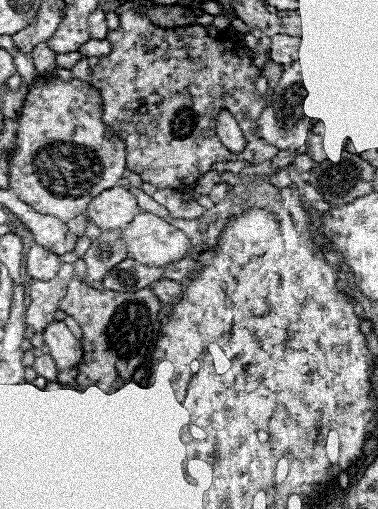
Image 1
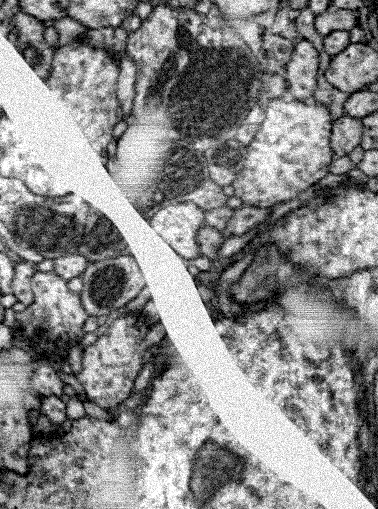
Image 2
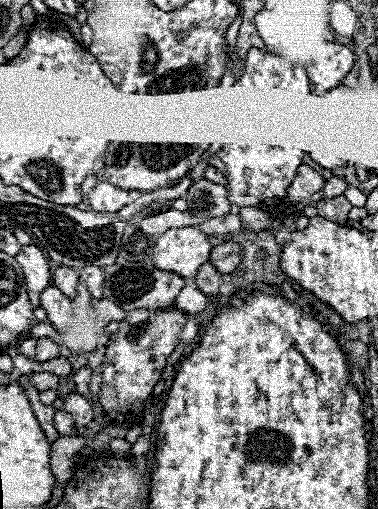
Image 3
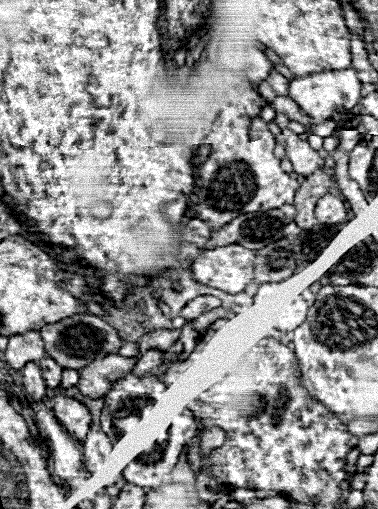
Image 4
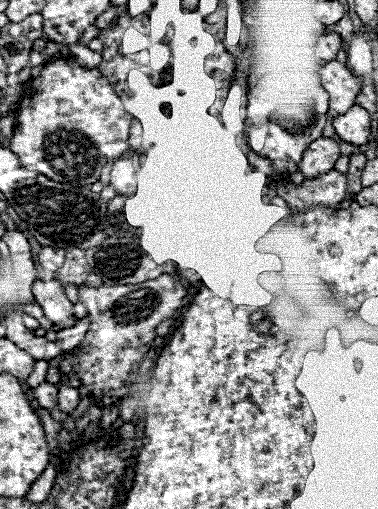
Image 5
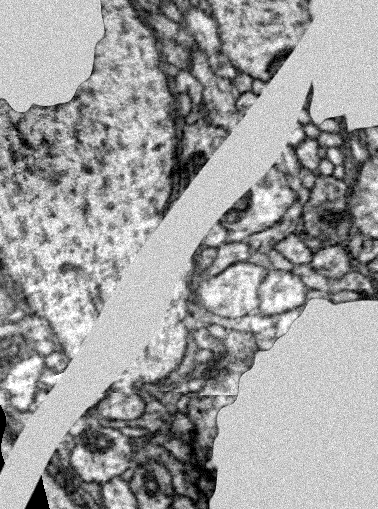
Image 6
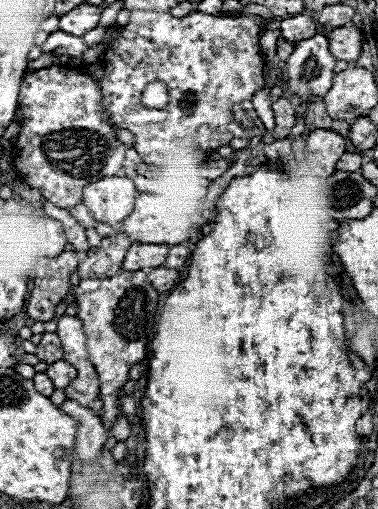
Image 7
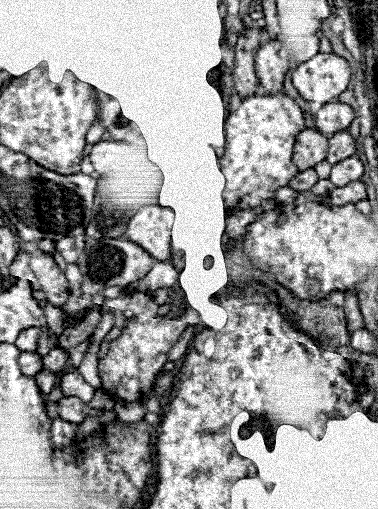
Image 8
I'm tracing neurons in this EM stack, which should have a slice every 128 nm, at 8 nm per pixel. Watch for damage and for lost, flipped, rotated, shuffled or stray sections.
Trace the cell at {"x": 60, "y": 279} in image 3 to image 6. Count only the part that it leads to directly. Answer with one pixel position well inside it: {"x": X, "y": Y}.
{"x": 329, "y": 260}

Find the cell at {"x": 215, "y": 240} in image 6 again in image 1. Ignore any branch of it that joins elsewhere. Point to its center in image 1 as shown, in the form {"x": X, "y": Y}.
{"x": 168, "y": 291}

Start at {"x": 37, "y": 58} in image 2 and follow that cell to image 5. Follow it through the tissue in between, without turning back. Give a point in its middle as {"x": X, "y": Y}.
{"x": 15, "y": 40}

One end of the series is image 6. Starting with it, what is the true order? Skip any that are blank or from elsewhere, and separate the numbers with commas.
6, 7, 1, 4, 5, 3, 8, 2

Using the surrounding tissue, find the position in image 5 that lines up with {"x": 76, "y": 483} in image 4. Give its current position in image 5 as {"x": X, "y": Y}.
{"x": 371, "y": 68}

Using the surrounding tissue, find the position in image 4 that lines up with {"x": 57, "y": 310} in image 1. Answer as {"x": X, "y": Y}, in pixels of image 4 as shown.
{"x": 305, "y": 176}

